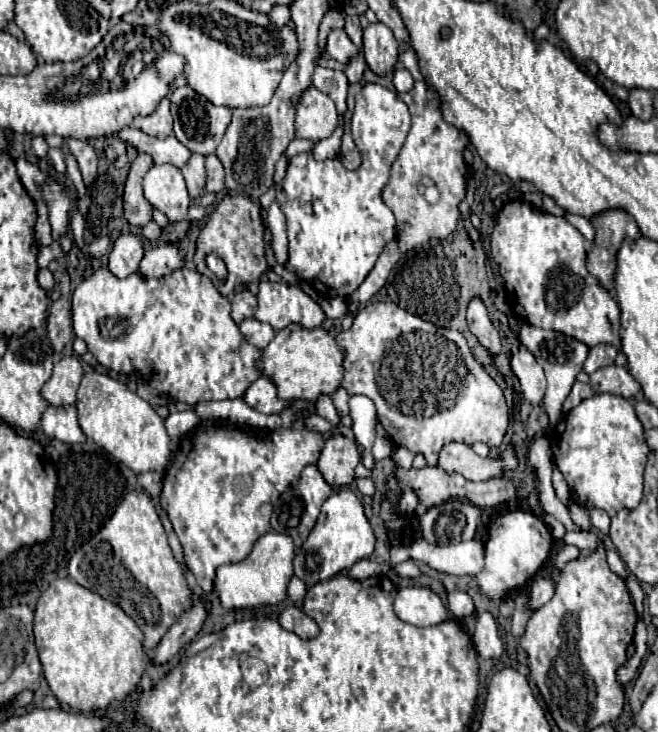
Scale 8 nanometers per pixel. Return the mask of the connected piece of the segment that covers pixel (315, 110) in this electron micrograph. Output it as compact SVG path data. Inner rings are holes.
M309 86L301 92L301 98L297 102L295 136L319 142L333 134L337 126L337 116L339 114L333 100L315 86Z

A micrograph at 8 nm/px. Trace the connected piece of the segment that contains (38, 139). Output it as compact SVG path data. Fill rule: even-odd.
M35 136L32 140L31 146L31 155L33 158L37 160L43 160L45 156L47 156L47 150L49 150L49 146L47 146L47 142L45 142L45 138L43 136Z

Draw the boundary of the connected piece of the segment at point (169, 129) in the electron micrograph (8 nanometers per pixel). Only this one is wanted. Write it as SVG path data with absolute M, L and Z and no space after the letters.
M163 98L159 102L159 106L155 108L155 112L151 112L147 116L137 116L133 120L133 126L155 138L171 136L173 134L173 118L169 112L169 98Z

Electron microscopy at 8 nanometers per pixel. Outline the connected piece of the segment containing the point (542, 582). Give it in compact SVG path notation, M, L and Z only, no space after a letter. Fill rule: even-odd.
M551 576L535 578L531 584L531 592L529 592L531 610L537 610L543 604L547 604L553 598L553 594L555 594L555 580Z

